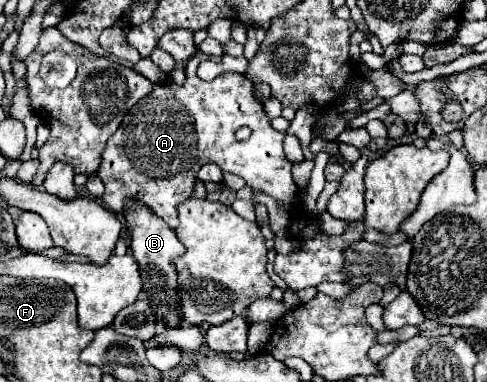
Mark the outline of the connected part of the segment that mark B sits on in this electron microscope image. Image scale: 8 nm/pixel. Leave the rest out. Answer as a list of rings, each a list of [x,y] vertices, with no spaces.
[[[135,198],[125,200],[125,222],[127,222],[127,234],[131,238],[131,250],[133,256],[139,264],[141,270],[141,278],[143,278],[143,292],[147,298],[151,298],[151,306],[153,310],[157,310],[157,326],[159,330],[165,328],[179,328],[181,320],[177,314],[177,272],[173,266],[173,258],[181,256],[185,252],[183,244],[179,242],[179,238],[175,236],[175,232],[161,220],[157,218],[157,214],[153,214],[153,210],[149,210],[149,206],[141,204]]]

